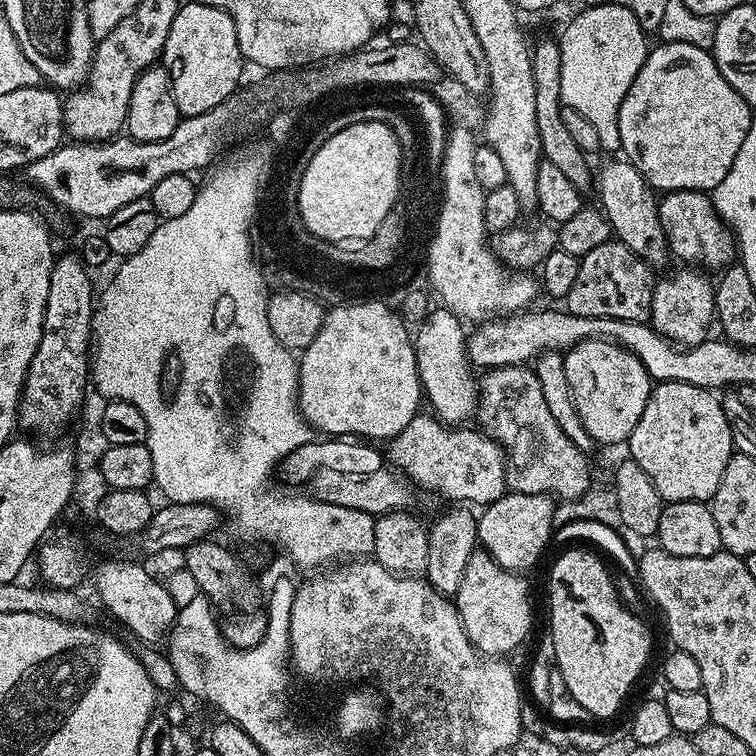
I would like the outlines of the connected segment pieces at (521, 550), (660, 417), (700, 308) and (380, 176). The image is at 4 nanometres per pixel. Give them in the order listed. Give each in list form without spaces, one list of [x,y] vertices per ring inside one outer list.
[[[505,491],[502,498],[498,498],[483,509],[484,513],[479,513],[476,522],[476,538],[479,547],[488,552],[508,572],[517,574],[527,573],[527,568],[532,568],[540,560],[540,555],[544,552],[544,547],[553,539],[554,523],[552,519],[556,516],[557,501],[547,492],[542,494],[522,494],[521,492]]]
[[[669,380],[653,387],[646,402],[646,410],[642,410],[642,418],[638,418],[638,426],[634,426],[628,435],[627,448],[630,459],[638,462],[638,466],[646,470],[646,478],[654,482],[654,490],[658,490],[660,499],[670,504],[691,500],[711,501],[718,490],[718,482],[722,482],[722,470],[726,470],[726,462],[734,455],[731,430],[720,405],[720,396],[706,388]]]
[[[680,266],[677,272],[669,274],[665,280],[657,279],[652,289],[652,315],[650,323],[652,329],[658,334],[662,334],[671,340],[677,346],[685,348],[695,348],[697,344],[701,344],[709,339],[711,328],[714,328],[714,317],[716,315],[716,293],[714,291],[713,281],[707,280],[703,271],[697,270],[692,266]]]
[[[362,121],[339,130],[310,158],[301,176],[299,213],[305,230],[320,242],[370,230],[390,193],[402,188],[400,158],[401,148],[387,124]]]

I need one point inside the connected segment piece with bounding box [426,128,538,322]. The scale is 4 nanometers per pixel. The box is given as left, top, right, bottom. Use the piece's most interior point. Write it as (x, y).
(468, 279)

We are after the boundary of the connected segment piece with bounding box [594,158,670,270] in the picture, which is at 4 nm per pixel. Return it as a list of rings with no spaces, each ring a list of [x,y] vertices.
[[[608,158],[608,161],[601,166],[600,173],[595,173],[594,188],[595,191],[600,191],[598,204],[604,215],[608,217],[615,239],[630,250],[634,250],[634,254],[638,254],[638,258],[645,260],[649,268],[653,270],[659,270],[667,260],[670,260],[668,239],[662,230],[662,222],[660,221],[658,196],[654,189],[644,181],[644,173],[639,172],[633,164],[629,164],[623,158]]]

